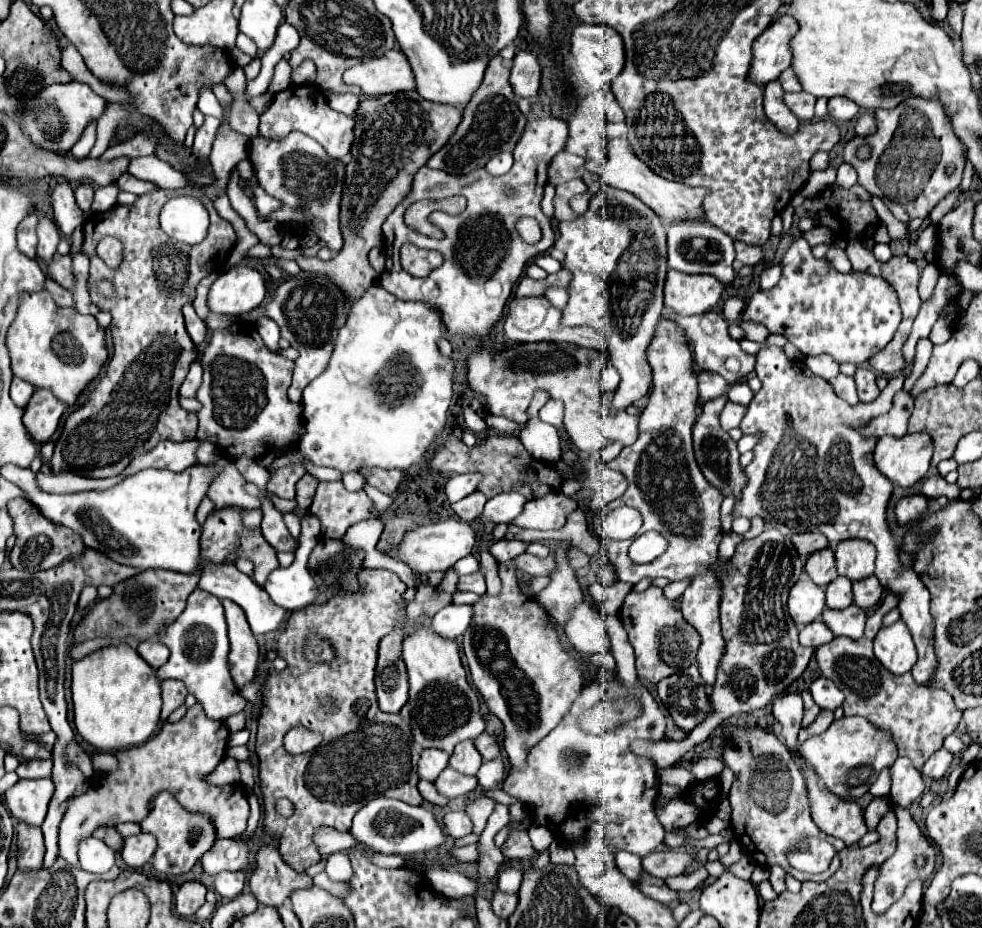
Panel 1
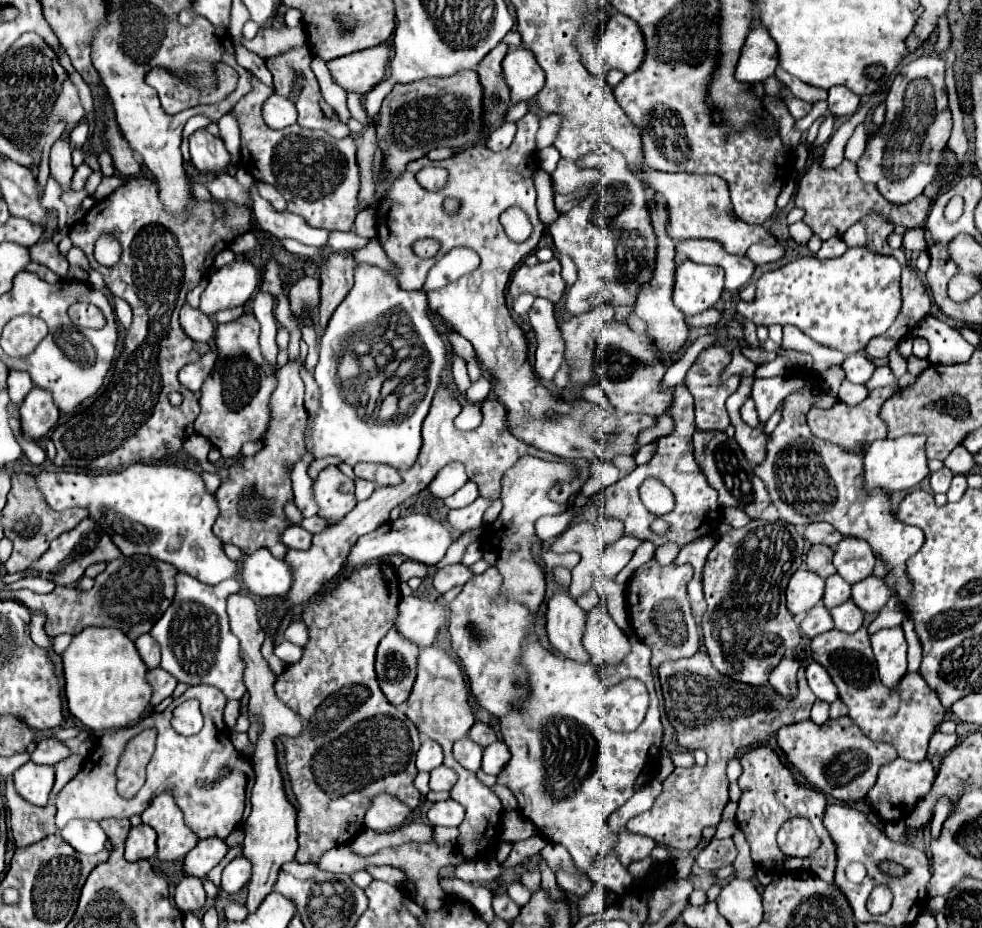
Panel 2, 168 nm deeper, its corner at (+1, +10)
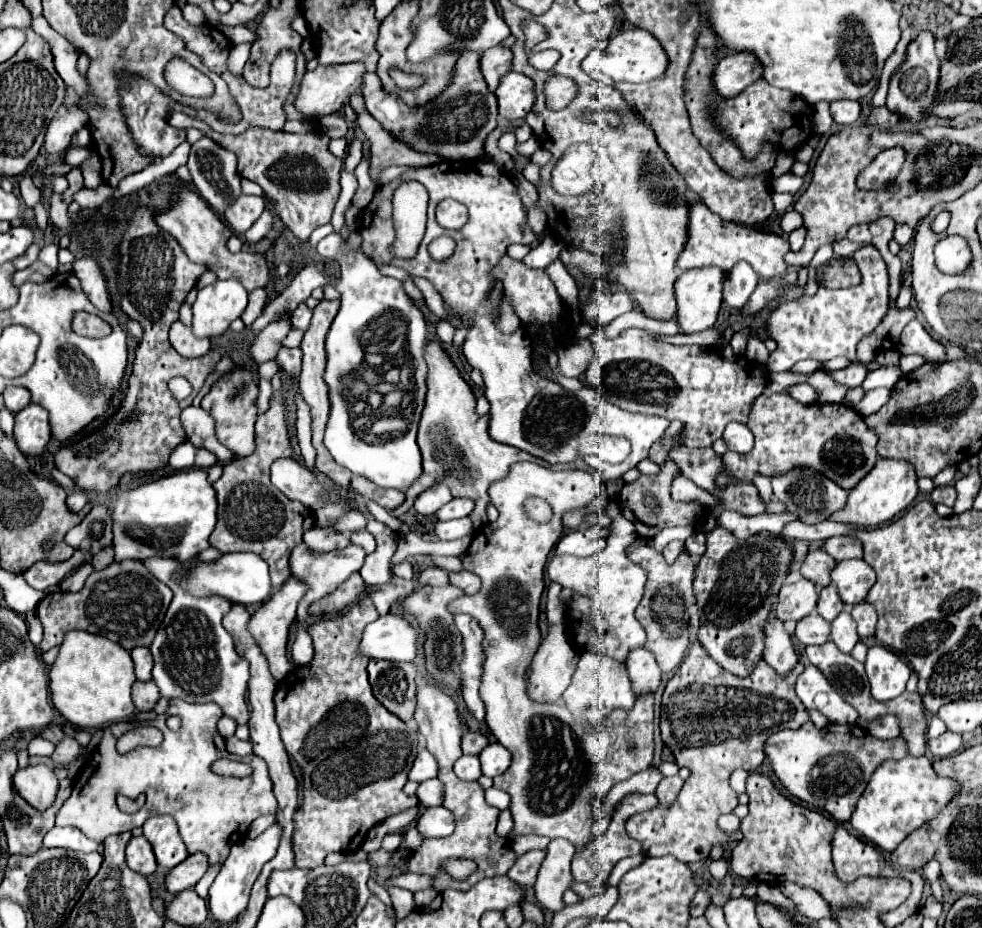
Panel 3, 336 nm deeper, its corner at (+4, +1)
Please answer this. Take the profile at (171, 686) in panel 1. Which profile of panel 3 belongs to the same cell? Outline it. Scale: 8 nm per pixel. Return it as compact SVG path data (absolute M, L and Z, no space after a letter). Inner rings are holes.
M153 680L149 682L135 682L133 684L133 704L139 712L143 710L153 710L155 704L159 702L159 690Z

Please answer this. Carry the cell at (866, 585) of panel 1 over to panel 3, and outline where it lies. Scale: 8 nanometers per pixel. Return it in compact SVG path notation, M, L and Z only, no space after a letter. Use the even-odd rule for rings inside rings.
M859 602L857 606L851 608L851 616L857 622L857 630L861 638L873 636L875 634L875 624L877 624L877 612L875 606L869 602Z

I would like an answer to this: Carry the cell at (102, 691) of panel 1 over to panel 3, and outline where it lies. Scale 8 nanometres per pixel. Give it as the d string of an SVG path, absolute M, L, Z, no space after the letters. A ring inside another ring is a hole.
M67 632L59 656L49 670L49 690L55 708L79 728L103 730L111 724L131 720L137 710L131 700L131 686L137 680L133 660L119 644L89 632Z

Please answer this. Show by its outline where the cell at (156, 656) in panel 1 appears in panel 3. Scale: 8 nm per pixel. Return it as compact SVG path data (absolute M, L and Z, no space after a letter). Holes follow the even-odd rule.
M133 648L131 658L135 662L135 676L137 680L151 680L151 670L153 670L153 656L149 648Z

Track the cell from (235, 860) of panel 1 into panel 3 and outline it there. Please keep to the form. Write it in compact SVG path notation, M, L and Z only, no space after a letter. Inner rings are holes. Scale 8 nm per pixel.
M197 852L197 854L191 854L185 862L177 864L165 878L165 888L171 892L171 894L177 894L185 888L193 888L201 878L203 874L207 872L209 868L209 860L205 854Z

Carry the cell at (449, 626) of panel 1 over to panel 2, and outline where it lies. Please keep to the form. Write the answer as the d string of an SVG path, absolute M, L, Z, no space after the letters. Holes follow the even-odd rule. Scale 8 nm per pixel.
M402 597L394 629L408 641L424 647L432 645L438 629L448 621L448 609L440 601L420 597Z

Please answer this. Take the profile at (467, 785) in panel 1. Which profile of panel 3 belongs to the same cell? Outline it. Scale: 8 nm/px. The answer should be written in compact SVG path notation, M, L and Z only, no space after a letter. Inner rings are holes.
M431 778L419 784L417 790L419 802L429 808L429 806L441 806L443 804L443 782L439 778Z

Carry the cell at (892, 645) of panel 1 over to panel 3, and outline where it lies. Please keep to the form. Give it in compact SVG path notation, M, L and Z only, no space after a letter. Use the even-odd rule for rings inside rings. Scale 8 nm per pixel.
M871 646L865 660L865 670L871 684L871 694L879 702L887 702L905 692L911 668L889 648Z

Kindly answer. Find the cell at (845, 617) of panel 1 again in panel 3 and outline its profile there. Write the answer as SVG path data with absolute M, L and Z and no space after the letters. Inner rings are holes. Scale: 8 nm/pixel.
M845 610L841 612L831 624L831 640L837 644L841 652L851 652L853 646L859 642L857 626L853 626L851 614Z

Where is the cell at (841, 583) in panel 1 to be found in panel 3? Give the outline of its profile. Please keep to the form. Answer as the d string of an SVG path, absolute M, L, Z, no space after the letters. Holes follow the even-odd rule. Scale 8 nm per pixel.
M829 584L829 586L825 586L825 588L821 590L819 602L817 602L817 612L819 612L827 622L833 622L833 620L841 614L841 610L845 610L845 608L847 608L847 606L845 606L845 602L841 602L841 598L839 598L839 594L837 594L837 590L835 590L833 584Z

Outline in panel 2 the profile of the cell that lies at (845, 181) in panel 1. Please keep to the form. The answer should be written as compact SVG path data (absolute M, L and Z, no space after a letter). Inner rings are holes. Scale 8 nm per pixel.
M860 123L860 125L854 129L854 135L850 137L850 141L848 141L848 145L846 145L844 157L850 159L850 161L858 161L860 155L864 153L864 147L866 147L866 125Z

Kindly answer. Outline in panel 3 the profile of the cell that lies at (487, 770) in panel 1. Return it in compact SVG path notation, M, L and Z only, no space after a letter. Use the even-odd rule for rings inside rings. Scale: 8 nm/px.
M489 744L481 754L479 754L479 760L481 760L481 768L483 768L483 774L489 776L489 778L495 778L499 774L503 774L509 766L511 766L511 754L507 748L503 748L501 744Z

